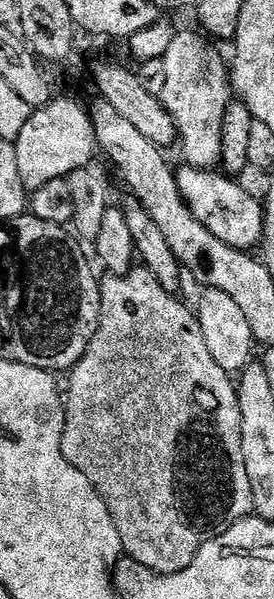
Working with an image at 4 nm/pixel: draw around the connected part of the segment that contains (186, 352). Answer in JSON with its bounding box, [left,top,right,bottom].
[61,265,253,575]

